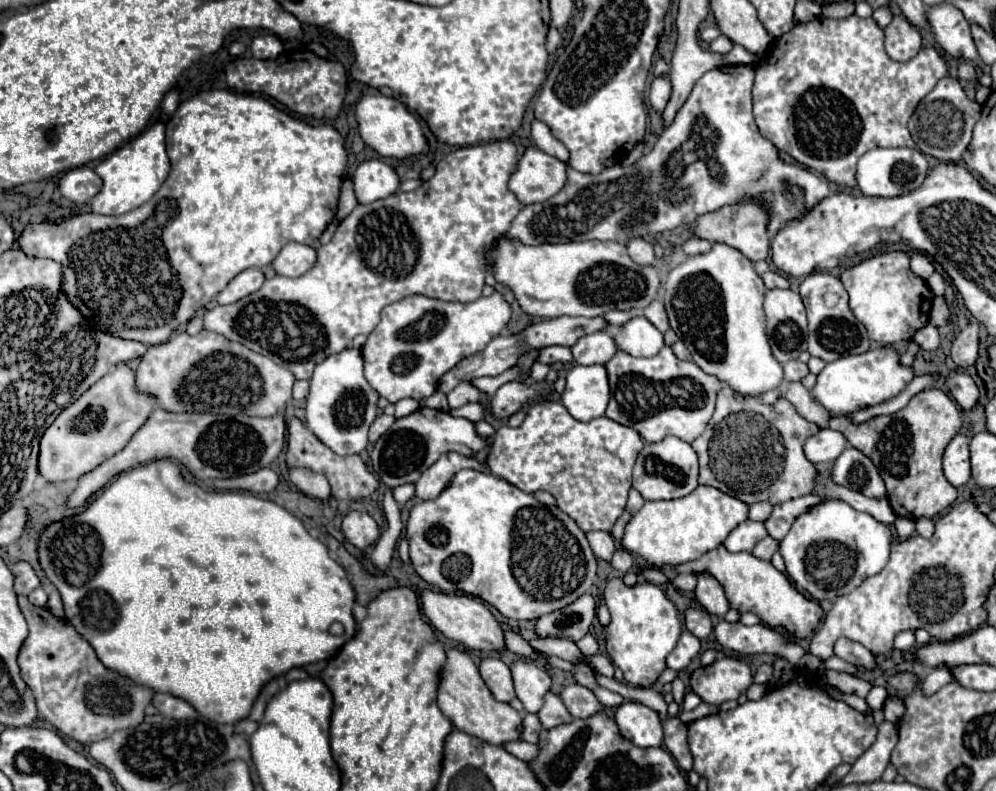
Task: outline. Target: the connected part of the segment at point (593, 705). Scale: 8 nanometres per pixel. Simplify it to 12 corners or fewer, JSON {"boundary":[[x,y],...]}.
{"boundary":[[577,682],[563,688],[561,700],[573,718],[603,710],[597,696]]}

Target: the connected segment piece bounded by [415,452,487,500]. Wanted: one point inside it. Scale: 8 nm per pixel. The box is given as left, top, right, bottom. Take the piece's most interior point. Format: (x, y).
(435, 479)

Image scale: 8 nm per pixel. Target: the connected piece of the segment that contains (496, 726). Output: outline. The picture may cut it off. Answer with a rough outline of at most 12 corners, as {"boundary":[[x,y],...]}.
{"boundary":[[447,650],[437,704],[493,746],[521,740],[523,716],[493,698],[473,660]]}

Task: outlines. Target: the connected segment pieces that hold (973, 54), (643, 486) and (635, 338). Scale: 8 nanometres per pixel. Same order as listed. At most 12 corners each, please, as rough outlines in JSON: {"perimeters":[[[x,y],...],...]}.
{"perimeters":[[[947,2],[927,20],[947,54],[977,58],[969,22]],[[675,436],[645,444],[633,488],[673,500],[697,488],[697,454]],[[635,316],[613,328],[617,346],[631,356],[655,356],[663,334]]]}

